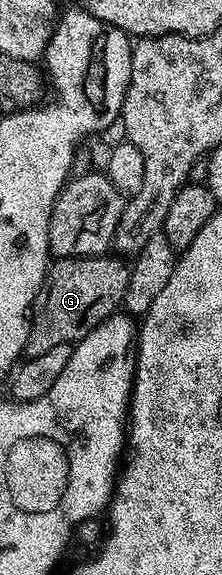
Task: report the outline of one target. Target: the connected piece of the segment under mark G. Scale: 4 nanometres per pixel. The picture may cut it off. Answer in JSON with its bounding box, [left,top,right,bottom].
[24,253,129,359]

